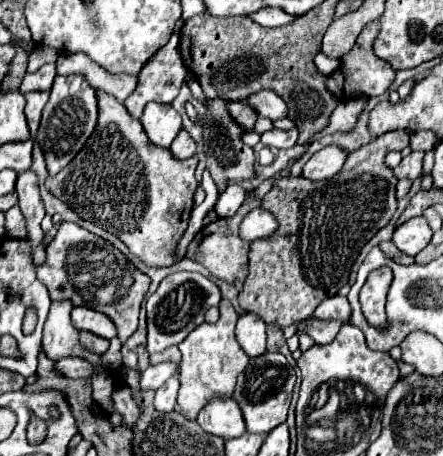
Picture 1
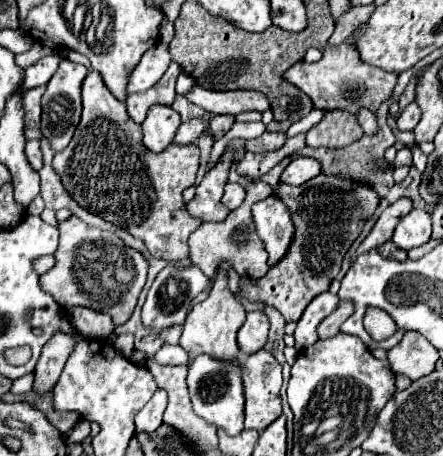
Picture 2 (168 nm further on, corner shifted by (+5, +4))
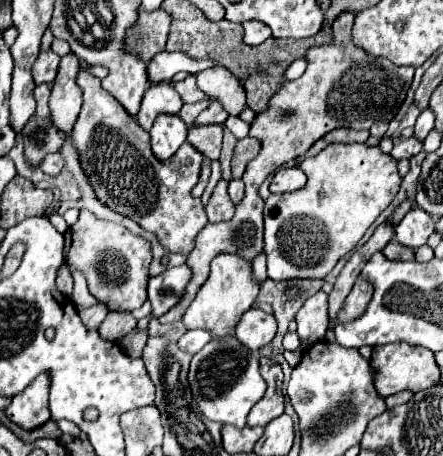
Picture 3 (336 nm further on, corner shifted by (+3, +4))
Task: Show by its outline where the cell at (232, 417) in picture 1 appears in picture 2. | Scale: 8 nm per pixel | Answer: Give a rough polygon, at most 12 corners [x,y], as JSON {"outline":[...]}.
{"outline":[[199,356],[193,410],[229,436],[243,430],[241,366]]}

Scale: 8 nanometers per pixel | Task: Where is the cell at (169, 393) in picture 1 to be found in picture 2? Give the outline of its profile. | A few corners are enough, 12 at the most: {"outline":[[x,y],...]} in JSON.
{"outline":[[161,388],[135,416],[135,434],[157,430],[167,396]]}

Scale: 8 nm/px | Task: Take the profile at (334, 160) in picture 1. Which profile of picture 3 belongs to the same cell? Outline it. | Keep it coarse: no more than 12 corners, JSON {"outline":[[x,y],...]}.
{"outline":[[301,168],[275,172],[269,190],[273,194],[303,188],[307,176]]}

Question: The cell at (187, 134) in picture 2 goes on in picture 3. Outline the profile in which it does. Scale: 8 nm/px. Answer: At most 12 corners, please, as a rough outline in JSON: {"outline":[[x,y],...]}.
{"outline":[[219,102],[197,116],[195,124],[223,124],[227,110]]}

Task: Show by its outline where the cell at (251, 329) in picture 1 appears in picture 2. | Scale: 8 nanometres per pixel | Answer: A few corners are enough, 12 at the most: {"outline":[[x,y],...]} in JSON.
{"outline":[[249,312],[237,342],[245,356],[267,342],[269,320],[263,312]]}

